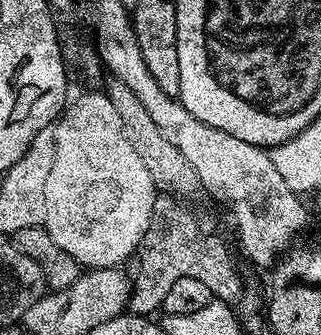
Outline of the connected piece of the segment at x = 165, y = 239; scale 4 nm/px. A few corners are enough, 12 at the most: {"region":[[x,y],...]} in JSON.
{"region":[[158,195],[132,262],[128,312],[153,315],[179,279],[242,296],[217,225]]}

